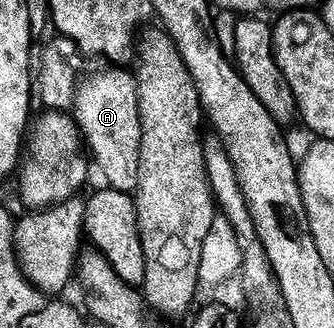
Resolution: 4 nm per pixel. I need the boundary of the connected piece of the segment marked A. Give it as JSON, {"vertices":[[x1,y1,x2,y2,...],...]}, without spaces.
{"vertices":[[107,67,92,77,84,76,75,90,73,116,85,138,90,156,103,168,103,177,112,189,131,193,137,183,141,123,139,96,134,76,123,67]]}

